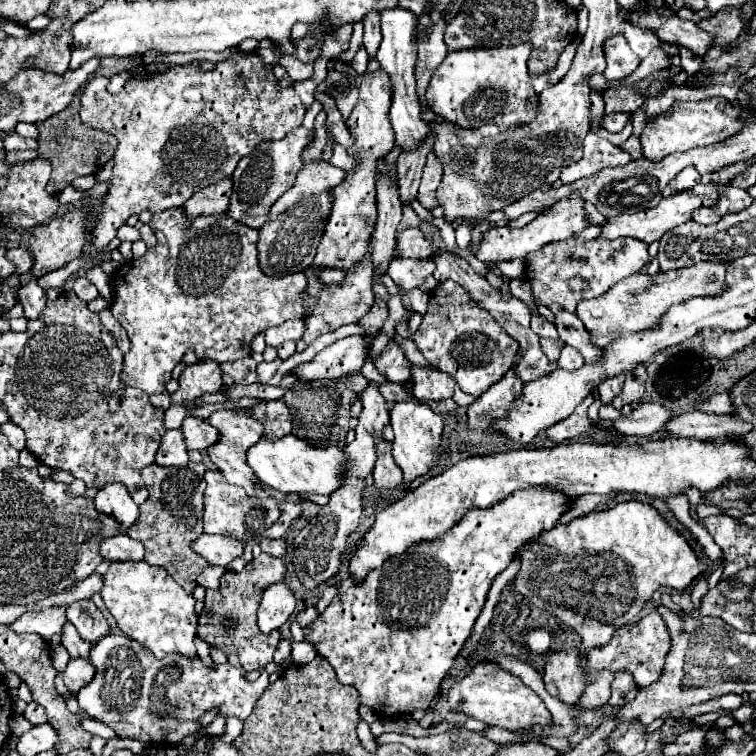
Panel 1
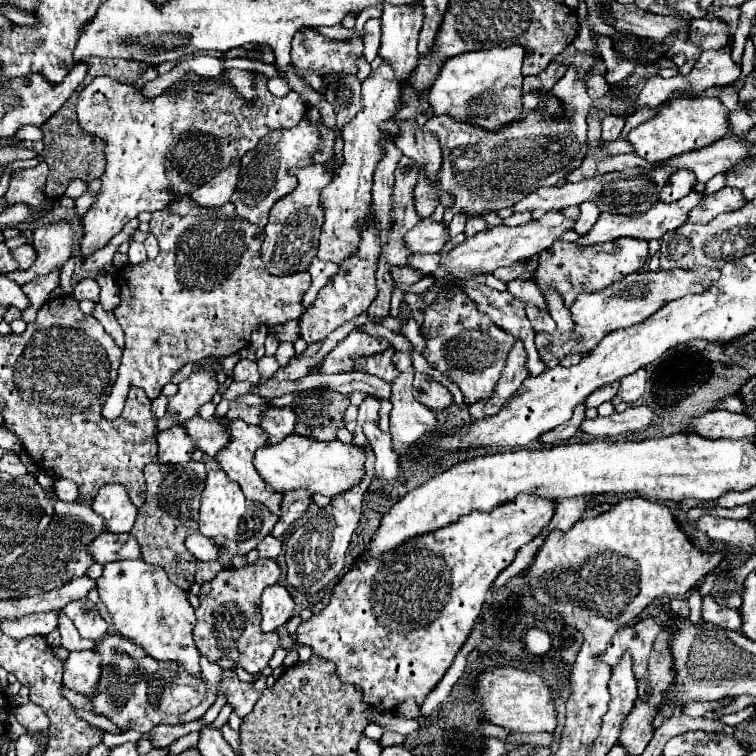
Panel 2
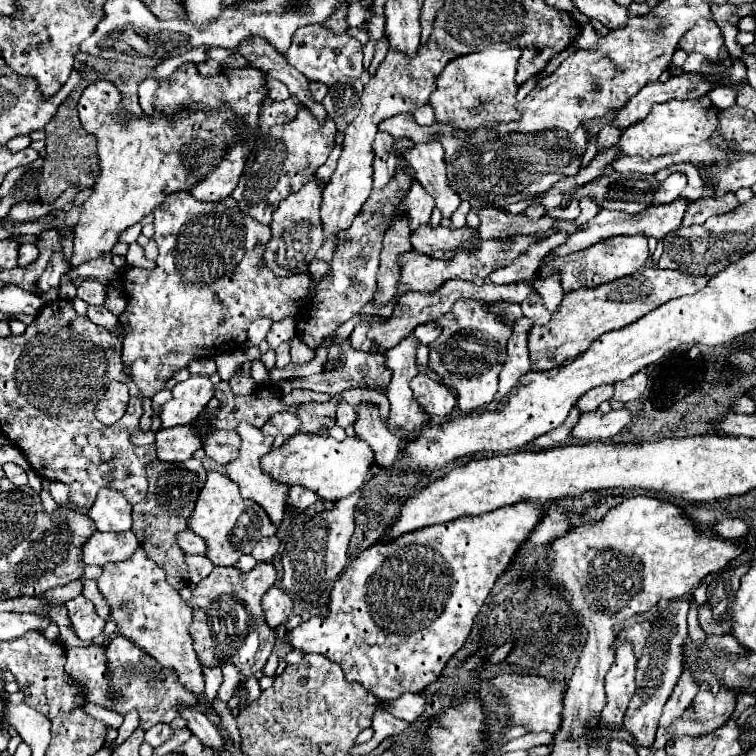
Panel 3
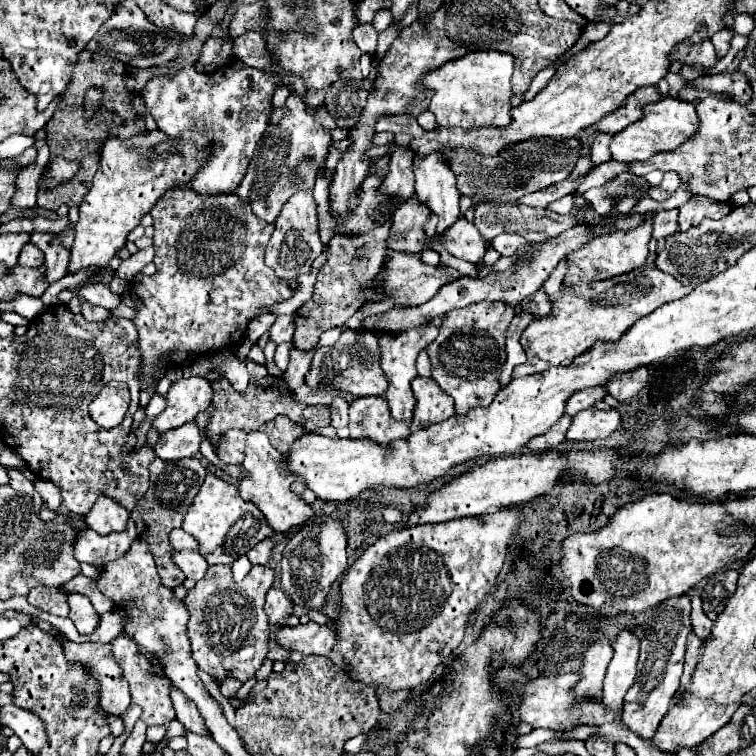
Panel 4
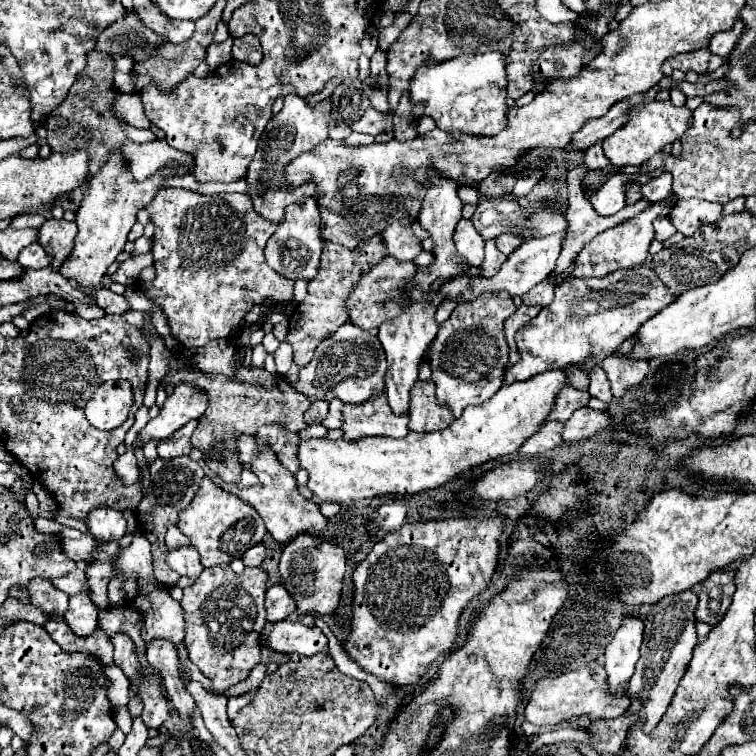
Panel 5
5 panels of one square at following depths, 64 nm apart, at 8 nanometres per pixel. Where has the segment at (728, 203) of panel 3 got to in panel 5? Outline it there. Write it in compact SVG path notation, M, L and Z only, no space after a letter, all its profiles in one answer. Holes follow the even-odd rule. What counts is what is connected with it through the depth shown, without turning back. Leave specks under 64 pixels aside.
M681 198L670 212L670 220L678 232L684 236L692 236L702 222L704 224L716 222L718 220L716 212L720 212L720 210L712 208L712 204L708 201Z

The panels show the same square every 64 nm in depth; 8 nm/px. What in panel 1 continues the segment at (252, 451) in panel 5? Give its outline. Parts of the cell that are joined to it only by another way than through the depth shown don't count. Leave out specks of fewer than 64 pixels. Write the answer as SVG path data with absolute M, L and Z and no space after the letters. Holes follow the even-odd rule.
M186 416L184 418L182 432L184 432L184 438L186 438L188 450L206 450L218 438L216 428L212 428L208 422L204 422L196 416Z

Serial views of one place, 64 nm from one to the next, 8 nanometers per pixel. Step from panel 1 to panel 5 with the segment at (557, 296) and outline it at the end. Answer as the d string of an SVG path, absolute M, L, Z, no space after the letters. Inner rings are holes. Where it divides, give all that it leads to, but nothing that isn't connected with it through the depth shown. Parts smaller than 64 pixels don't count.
M672 194L668 196L668 200L664 202L656 202L652 206L648 206L646 210L642 210L640 214L636 214L634 218L614 226L614 228L608 228L604 232L600 232L592 242L588 242L582 252L578 254L578 258L574 260L576 262L576 270L572 272L572 276L576 278L592 278L592 276L606 276L608 272L614 272L614 270L622 270L622 268L634 268L634 266L640 266L646 256L648 256L648 246L650 242L654 240L654 230L652 230L652 222L660 216L668 216L672 206L676 204L678 196Z

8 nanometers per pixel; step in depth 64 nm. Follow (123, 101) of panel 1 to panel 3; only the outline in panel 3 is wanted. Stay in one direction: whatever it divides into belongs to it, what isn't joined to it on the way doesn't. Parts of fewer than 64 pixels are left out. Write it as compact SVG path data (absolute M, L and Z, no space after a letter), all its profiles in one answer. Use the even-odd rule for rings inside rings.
M96 80L86 86L82 92L82 98L78 102L78 112L80 112L80 122L82 128L98 138L98 158L100 158L100 174L96 176L94 192L90 198L82 204L80 210L80 220L74 228L74 252L70 258L70 266L76 268L88 260L94 260L114 248L118 242L118 236L138 224L146 214L150 214L158 204L164 202L164 198L172 192L180 190L190 190L196 182L200 182L226 154L228 146L236 142L236 136L232 132L232 122L234 114L232 112L180 112L172 120L168 120L164 114L154 112L152 120L146 120L142 116L140 120L132 118L120 118L124 114L122 110L122 100L120 92L110 84ZM290 96L284 102L274 102L274 100L266 98L262 104L262 110L260 110L260 134L268 132L270 126L274 126L274 124L286 124L292 118L296 118L298 108L300 108L300 102L296 100L296 96Z

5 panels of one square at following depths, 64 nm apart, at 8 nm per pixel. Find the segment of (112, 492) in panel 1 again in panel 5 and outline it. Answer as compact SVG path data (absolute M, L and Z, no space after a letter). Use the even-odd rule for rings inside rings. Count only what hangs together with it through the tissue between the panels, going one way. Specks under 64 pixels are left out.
M96 508L90 512L88 530L102 540L120 540L126 532L126 520L122 512L112 508Z

